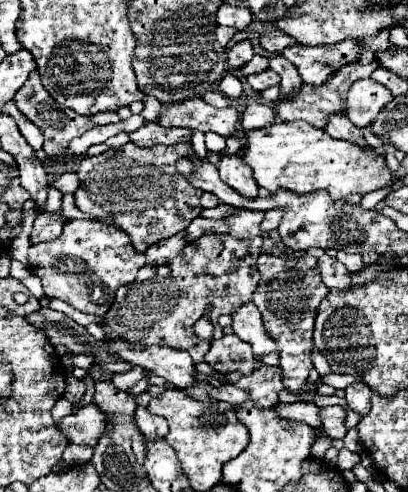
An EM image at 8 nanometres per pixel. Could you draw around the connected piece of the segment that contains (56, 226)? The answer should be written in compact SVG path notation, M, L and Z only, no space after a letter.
M37 215L31 231L31 243L41 243L41 241L51 241L61 235L63 227L63 217L49 217L49 215Z

